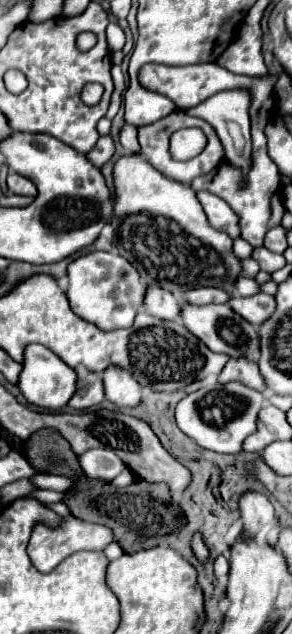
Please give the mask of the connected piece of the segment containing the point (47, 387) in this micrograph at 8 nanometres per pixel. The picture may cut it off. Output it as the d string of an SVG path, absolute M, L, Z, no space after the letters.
M29 344L23 352L23 370L21 370L17 386L31 404L49 408L49 410L59 410L67 406L67 402L75 394L77 374L73 368L63 364L63 360L57 354L53 354L49 348L45 348L43 344Z

